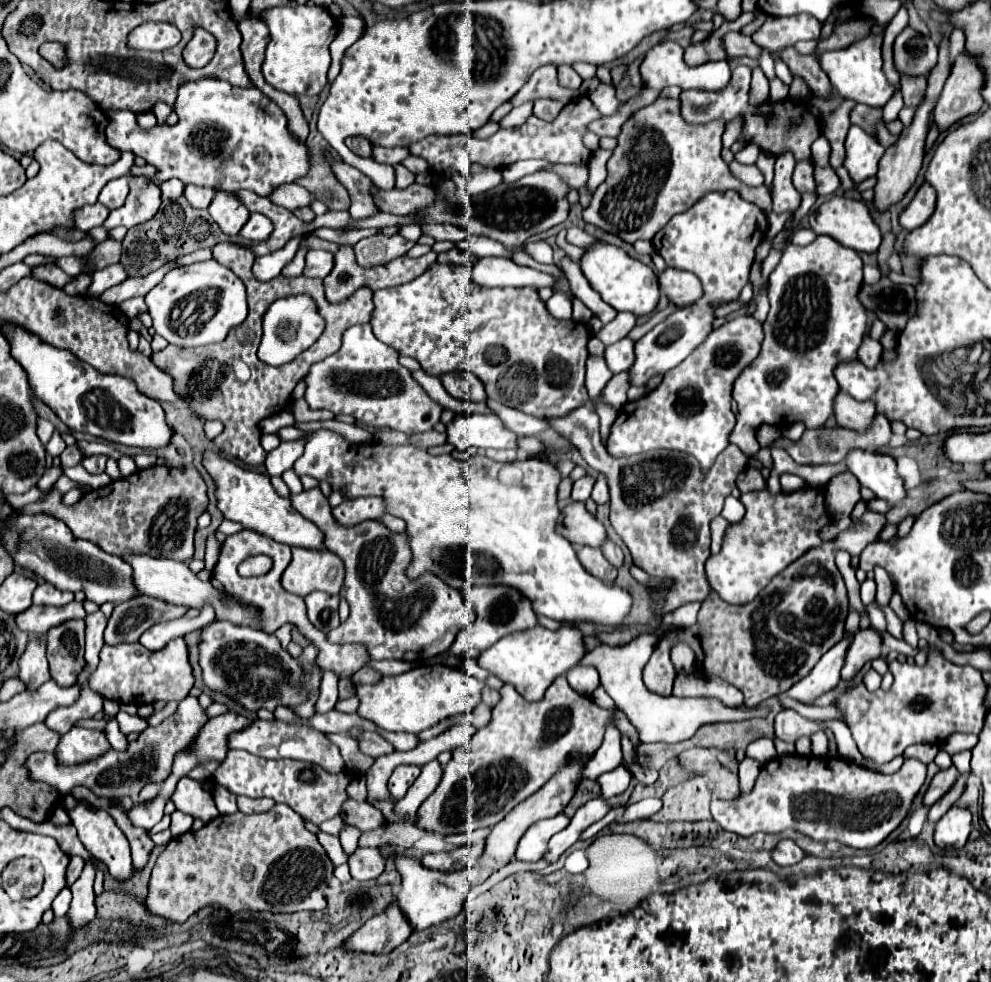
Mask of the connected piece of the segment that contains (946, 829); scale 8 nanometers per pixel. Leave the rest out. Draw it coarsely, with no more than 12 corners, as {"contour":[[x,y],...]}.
{"contour":[[949,808],[935,826],[941,850],[963,848],[971,834],[971,812]]}

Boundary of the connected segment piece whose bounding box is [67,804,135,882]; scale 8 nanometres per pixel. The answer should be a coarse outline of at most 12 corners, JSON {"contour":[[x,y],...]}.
{"contour":[[105,810],[67,812],[87,852],[117,882],[133,878],[127,838]]}

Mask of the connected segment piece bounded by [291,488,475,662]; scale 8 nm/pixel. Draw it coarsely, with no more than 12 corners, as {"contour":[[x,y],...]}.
{"contour":[[291,496],[345,564],[351,614],[327,632],[371,660],[429,660],[475,624],[461,590],[409,580],[409,536],[343,526]]}

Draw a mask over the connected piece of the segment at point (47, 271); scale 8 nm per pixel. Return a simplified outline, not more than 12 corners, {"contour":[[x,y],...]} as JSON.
{"contour":[[53,264],[33,268],[33,278],[63,288],[73,276],[67,276]]}

